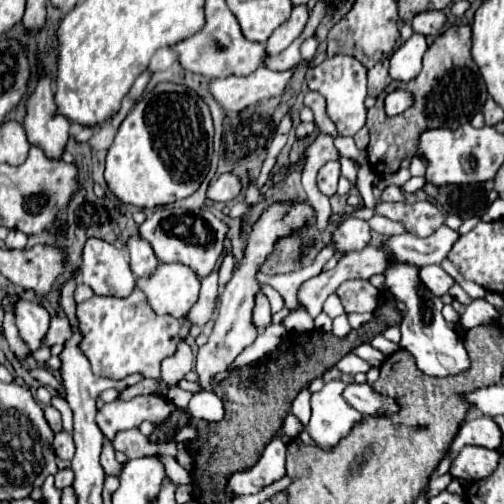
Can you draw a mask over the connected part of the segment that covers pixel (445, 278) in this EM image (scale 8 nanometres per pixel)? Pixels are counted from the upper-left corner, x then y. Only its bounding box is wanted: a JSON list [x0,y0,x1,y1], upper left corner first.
[419,264,453,296]

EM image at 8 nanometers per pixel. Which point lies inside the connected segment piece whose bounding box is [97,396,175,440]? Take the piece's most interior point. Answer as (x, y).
(119, 415)

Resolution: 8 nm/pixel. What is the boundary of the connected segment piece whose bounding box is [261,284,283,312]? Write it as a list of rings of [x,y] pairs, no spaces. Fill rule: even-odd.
[[[261,284],[261,290],[263,290],[263,294],[269,298],[271,310],[273,310],[273,312],[279,312],[279,310],[283,308],[283,298],[281,298],[281,294],[279,294],[275,288],[271,288],[269,284]]]

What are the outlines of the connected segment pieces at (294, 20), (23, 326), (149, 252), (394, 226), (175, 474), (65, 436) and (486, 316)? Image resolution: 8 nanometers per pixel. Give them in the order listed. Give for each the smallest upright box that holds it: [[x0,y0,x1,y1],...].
[[265,6,309,56],[15,302,49,352],[127,236,159,278],[369,216,405,236],[159,456,191,486],[53,432,75,460],[461,300,501,328]]

